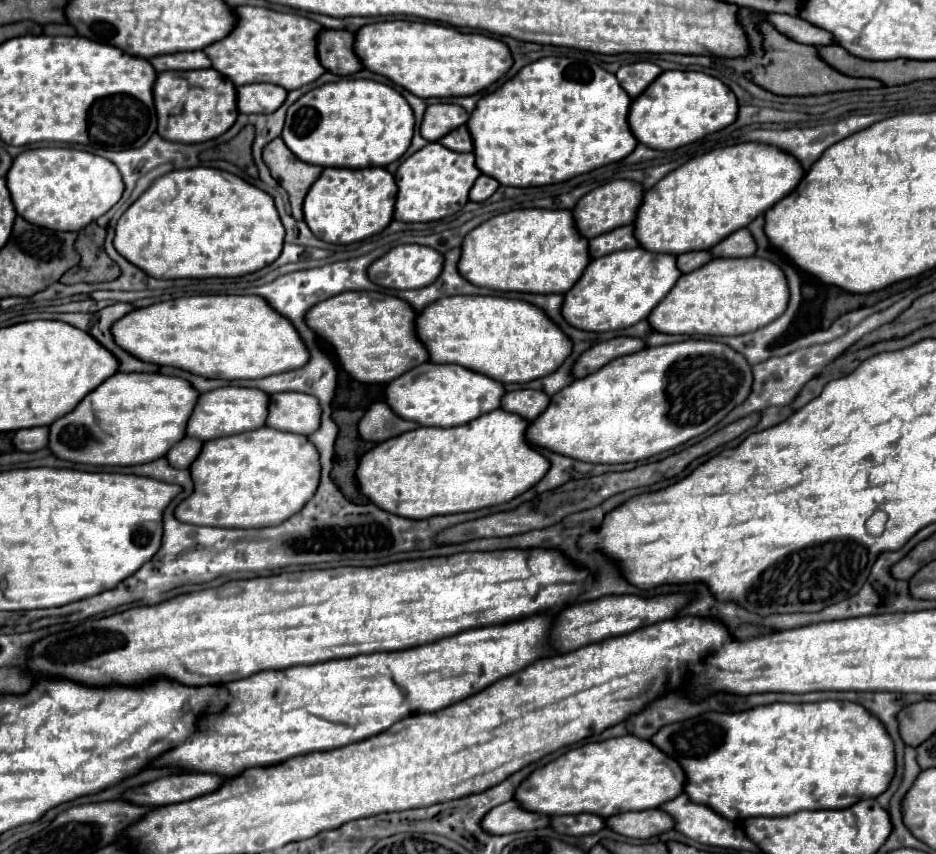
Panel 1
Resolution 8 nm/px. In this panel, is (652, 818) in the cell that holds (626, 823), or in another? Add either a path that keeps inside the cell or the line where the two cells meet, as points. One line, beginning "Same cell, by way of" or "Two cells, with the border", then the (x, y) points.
Same cell, by way of (638, 817)

